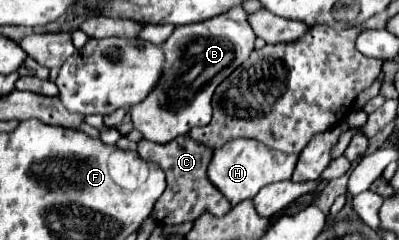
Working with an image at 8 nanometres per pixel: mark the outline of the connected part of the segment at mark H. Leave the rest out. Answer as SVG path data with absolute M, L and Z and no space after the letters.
M237 138L223 148L213 150L213 160L209 164L209 180L219 188L219 192L235 206L247 198L255 198L255 194L277 180L289 180L295 168L297 154L283 154L279 150L267 148L263 142Z

